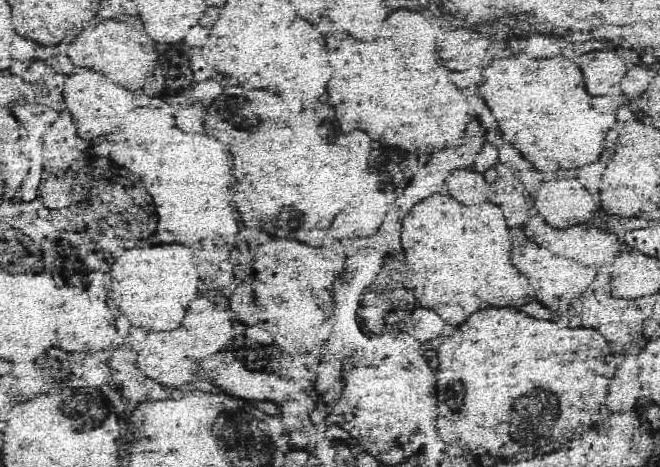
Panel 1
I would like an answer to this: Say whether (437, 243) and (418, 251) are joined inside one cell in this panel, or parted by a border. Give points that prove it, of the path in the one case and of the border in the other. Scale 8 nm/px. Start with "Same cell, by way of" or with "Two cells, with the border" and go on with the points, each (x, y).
Same cell, by way of (439, 252), (430, 254)

